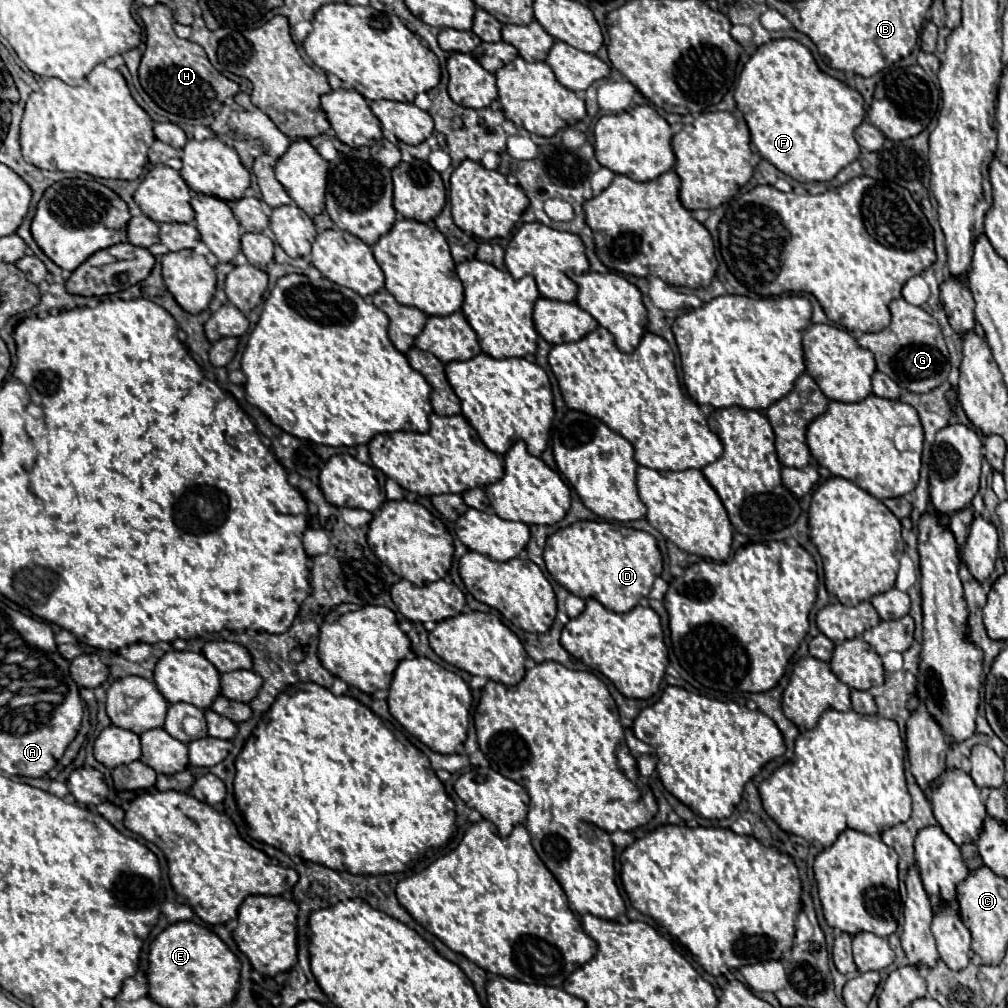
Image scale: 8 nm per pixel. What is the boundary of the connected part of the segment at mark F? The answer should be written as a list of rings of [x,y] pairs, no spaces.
[[[772,40],[762,44],[744,64],[736,90],[736,108],[742,112],[748,128],[752,146],[758,154],[774,164],[786,176],[798,182],[826,182],[832,180],[844,166],[854,162],[860,154],[860,146],[854,140],[854,130],[862,124],[864,100],[860,92],[848,88],[844,82],[818,70],[810,50],[796,40]]]

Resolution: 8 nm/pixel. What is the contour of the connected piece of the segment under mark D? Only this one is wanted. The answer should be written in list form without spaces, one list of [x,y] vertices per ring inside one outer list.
[[[578,520],[566,528],[554,532],[544,546],[544,562],[550,576],[560,582],[568,592],[576,594],[578,598],[594,598],[604,604],[608,610],[614,612],[628,612],[632,610],[640,598],[648,596],[652,582],[662,572],[662,556],[656,544],[656,538],[644,530],[628,528],[620,522],[592,522],[592,520]]]

